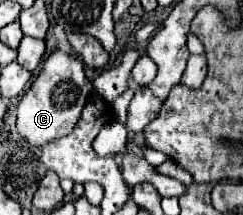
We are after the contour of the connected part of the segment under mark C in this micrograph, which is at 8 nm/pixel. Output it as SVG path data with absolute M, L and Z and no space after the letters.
M54 50L46 56L36 80L32 82L32 86L18 104L16 128L32 146L42 146L50 140L62 138L74 128L90 96L92 84L84 74L84 64L68 52Z

